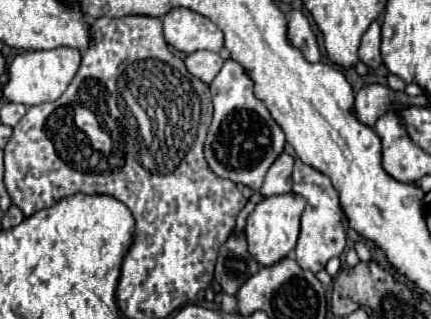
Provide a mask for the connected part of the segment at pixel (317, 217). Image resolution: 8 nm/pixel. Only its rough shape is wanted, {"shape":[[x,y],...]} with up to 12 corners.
{"shape":[[295,159],[293,193],[307,207],[295,247],[317,273],[345,249],[329,177]]}

